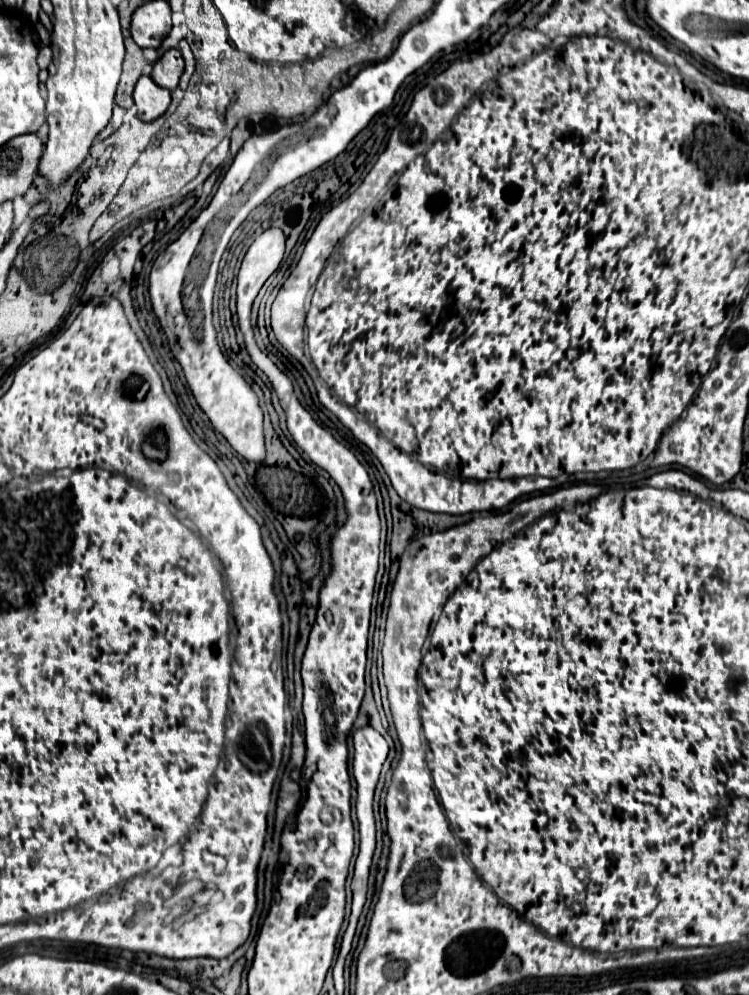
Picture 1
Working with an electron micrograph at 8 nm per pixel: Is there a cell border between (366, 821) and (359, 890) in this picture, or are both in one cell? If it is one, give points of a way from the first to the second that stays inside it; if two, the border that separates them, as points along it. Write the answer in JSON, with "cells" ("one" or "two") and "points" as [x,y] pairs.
{"cells":"one","points":[[364,856]]}

